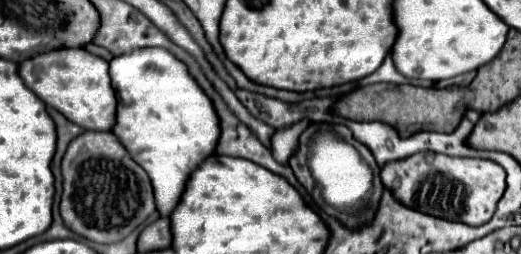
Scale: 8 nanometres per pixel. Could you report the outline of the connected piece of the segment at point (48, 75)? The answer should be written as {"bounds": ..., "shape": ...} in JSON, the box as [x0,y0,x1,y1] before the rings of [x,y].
{"bounds":[20,48,116,130],"shape":[[[58,48],[58,50],[50,50],[44,54],[38,54],[34,58],[28,58],[24,62],[20,62],[20,78],[46,106],[56,108],[70,122],[74,122],[86,130],[110,130],[114,126],[116,92],[110,84],[108,62],[96,54],[90,54],[86,48]]]}

